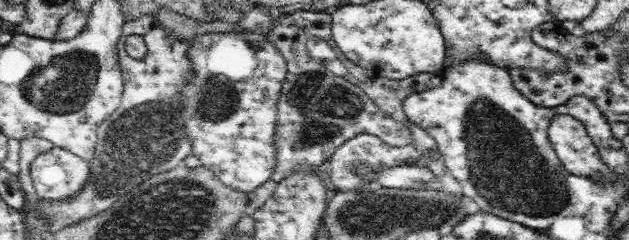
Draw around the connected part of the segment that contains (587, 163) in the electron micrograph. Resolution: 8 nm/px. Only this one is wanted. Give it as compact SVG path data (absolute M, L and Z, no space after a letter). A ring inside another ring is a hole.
M554 115L548 125L547 135L558 159L570 174L588 175L600 181L609 181L613 177L613 172L602 163L597 146L584 123L572 115Z

